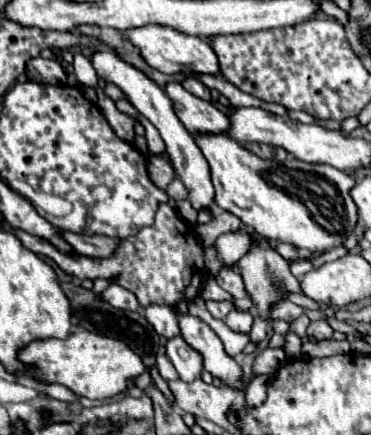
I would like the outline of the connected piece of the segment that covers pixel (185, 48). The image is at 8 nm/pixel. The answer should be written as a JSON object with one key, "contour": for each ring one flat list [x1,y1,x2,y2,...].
{"contour":[[141,26,133,30,121,32,127,42,131,42,143,56,143,60,163,72,163,74,179,74,179,72,205,72,205,74,219,74,219,62,213,52,213,48,201,40,199,36,181,34,179,30,173,30,169,26]]}

